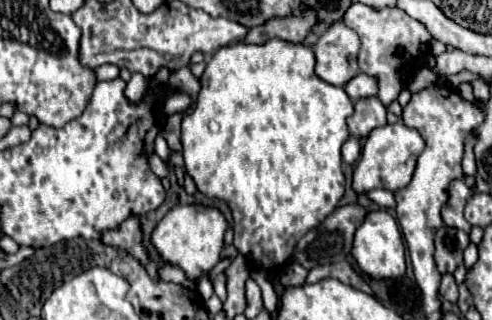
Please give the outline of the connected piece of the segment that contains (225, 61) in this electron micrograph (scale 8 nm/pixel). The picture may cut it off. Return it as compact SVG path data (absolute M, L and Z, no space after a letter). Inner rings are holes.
M269 39L263 45L231 43L209 59L197 95L195 109L183 115L181 143L185 169L197 189L207 197L225 199L235 219L233 245L257 269L279 269L287 263L297 239L321 225L335 211L345 191L341 169L341 145L349 137L345 119L353 113L353 101L343 87L335 87L315 75L315 55L303 43Z

